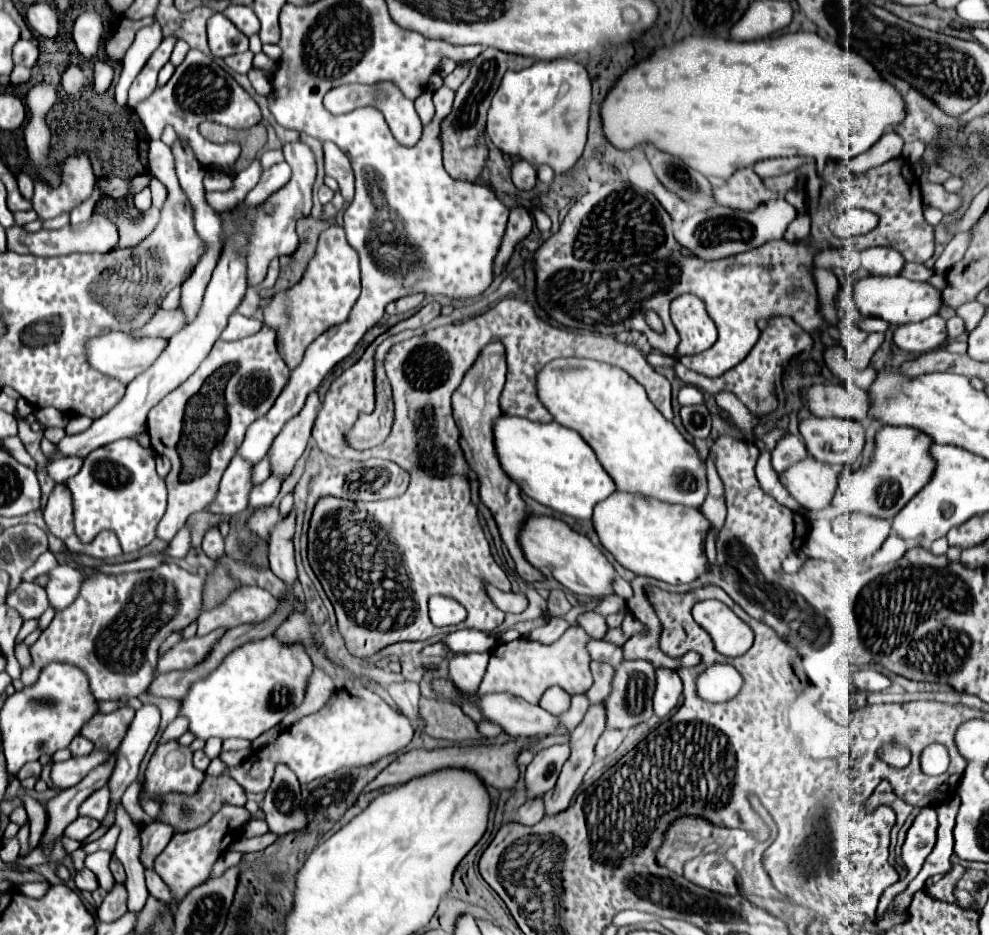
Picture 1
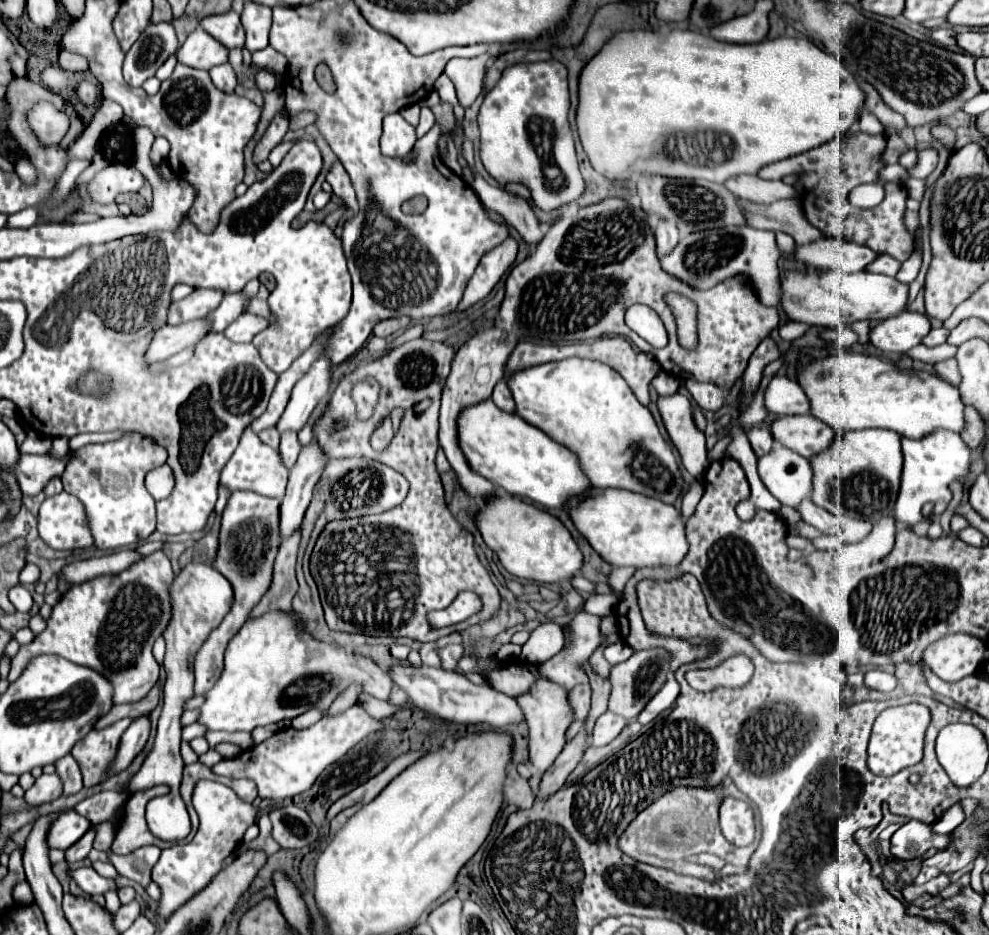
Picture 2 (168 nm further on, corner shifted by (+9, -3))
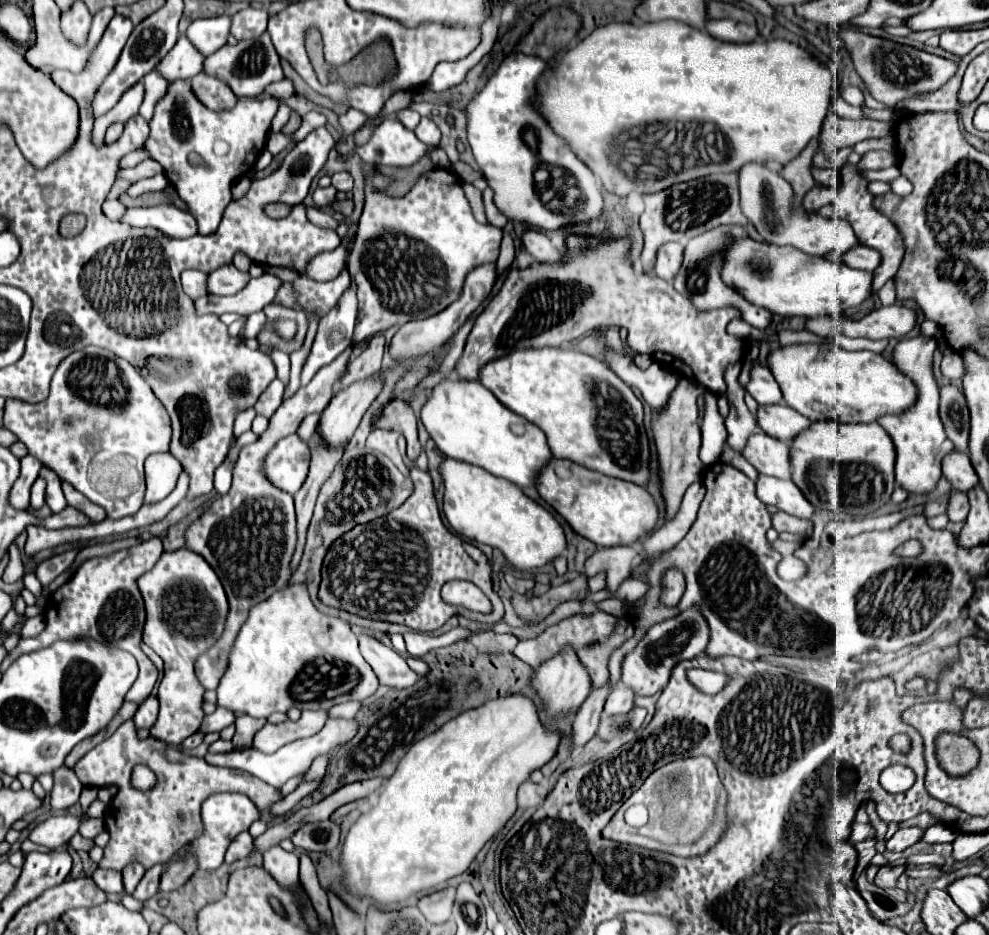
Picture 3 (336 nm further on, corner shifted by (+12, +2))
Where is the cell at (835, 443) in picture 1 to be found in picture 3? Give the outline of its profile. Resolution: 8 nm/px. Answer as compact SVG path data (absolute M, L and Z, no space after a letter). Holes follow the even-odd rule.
M770 404L770 406L758 406L756 412L758 426L772 438L778 440L792 440L798 432L810 426L810 420L796 410L788 408L786 404Z

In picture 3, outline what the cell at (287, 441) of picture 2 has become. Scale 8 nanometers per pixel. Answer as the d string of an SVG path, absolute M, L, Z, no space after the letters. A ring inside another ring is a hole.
M310 414L310 416L306 416L306 418L302 420L300 428L298 428L298 436L300 436L302 440L310 440L312 434L316 432L316 428L318 428L318 422L320 422L320 414Z

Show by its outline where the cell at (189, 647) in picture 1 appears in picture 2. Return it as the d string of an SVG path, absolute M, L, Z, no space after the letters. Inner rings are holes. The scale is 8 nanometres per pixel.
M235 493L225 505L221 519L221 535L219 535L219 553L215 559L215 569L219 569L235 589L235 603L223 623L211 631L207 641L195 655L195 693L203 695L223 671L223 653L233 639L233 635L247 621L247 613L255 603L263 597L271 583L271 565L279 547L279 501L271 497L263 497L257 493Z

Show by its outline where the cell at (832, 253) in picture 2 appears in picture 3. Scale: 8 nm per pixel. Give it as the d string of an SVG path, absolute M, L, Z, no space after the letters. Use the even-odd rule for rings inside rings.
M746 164L740 168L740 208L748 216L756 232L772 244L794 246L812 256L828 256L830 252L848 252L858 240L852 226L840 218L826 218L816 212L792 208L792 186L776 172L770 172L764 164Z

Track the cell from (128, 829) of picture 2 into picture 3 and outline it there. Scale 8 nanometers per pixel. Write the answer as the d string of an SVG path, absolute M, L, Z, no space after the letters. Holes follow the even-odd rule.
M134 720L124 722L108 740L104 740L98 748L90 750L74 768L78 780L84 786L118 786L118 796L108 804L104 822L110 834L110 842L104 848L104 858L100 860L100 868L122 870L132 856L140 856L144 866L166 862L172 858L182 846L190 844L204 832L204 822L200 816L200 806L204 798L218 792L240 792L246 794L258 810L264 810L284 796L280 790L270 788L256 776L210 766L204 758L194 758L182 750L170 748L166 742L156 738L140 740L136 736ZM136 764L146 764L156 772L158 784L150 792L138 792L130 786L130 774Z

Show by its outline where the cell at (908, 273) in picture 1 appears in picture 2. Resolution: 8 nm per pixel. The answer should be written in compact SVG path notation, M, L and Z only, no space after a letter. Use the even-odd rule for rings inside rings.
M879 255L879 261L873 261L867 271L871 273L881 273L881 275L889 275L889 277L895 277L901 269L901 263L895 261L891 255Z

